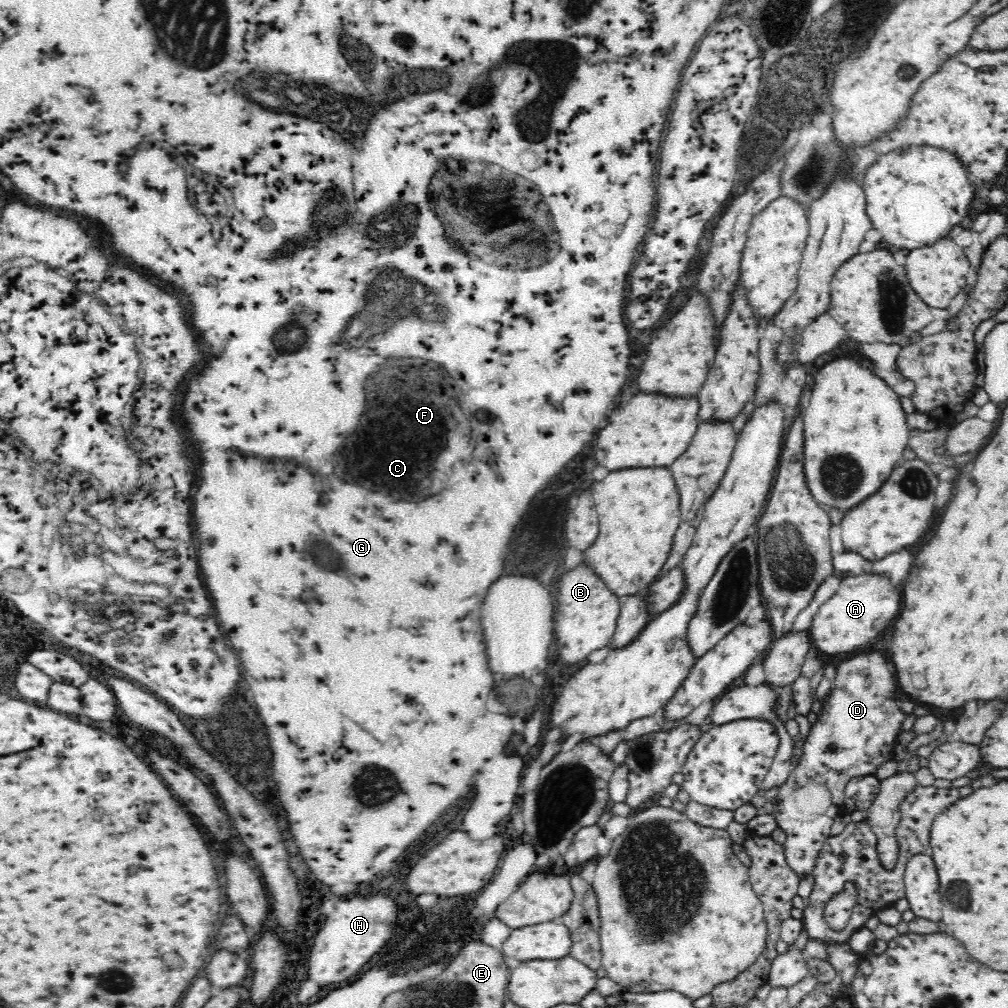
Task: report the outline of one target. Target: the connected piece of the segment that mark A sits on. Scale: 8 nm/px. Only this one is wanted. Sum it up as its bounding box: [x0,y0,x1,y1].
[809,573,902,654]

